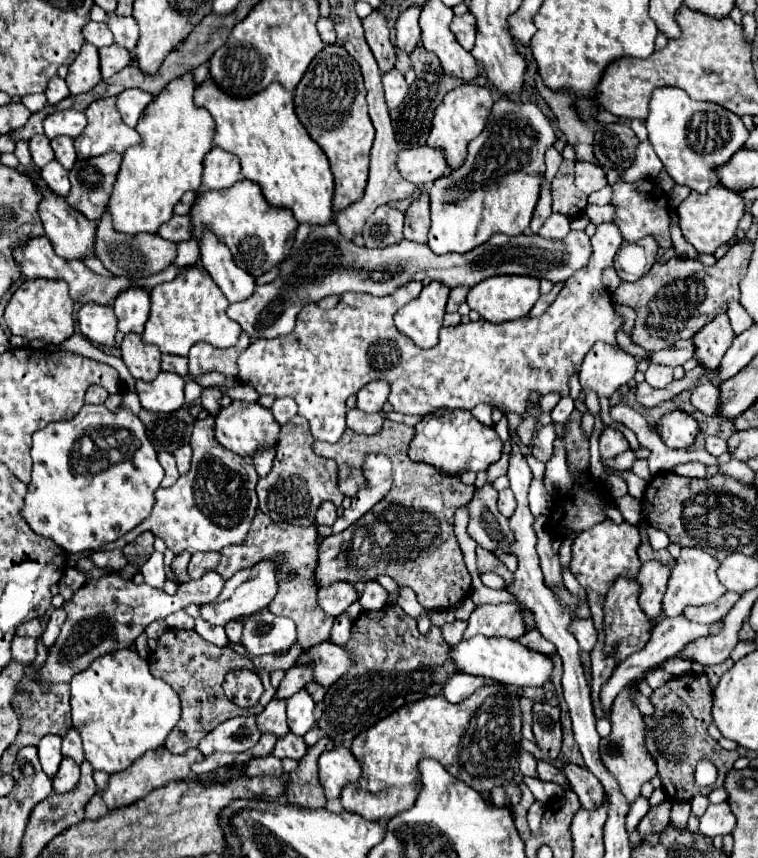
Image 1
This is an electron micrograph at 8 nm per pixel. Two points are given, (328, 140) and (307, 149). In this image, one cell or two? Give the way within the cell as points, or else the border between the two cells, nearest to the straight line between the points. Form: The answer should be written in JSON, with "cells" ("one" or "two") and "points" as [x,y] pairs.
{"cells":"two","points":[[294,92],[295,112],[298,119],[328,158],[331,172],[334,176],[332,209],[335,214]]}

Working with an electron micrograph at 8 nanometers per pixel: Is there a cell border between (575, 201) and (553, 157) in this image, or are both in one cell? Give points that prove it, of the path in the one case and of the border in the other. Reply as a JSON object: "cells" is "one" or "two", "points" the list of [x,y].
{"cells":"two","points":[[550,185],[551,182],[554,180],[554,177],[556,176],[557,170],[559,169],[559,166],[561,165],[563,159]]}

